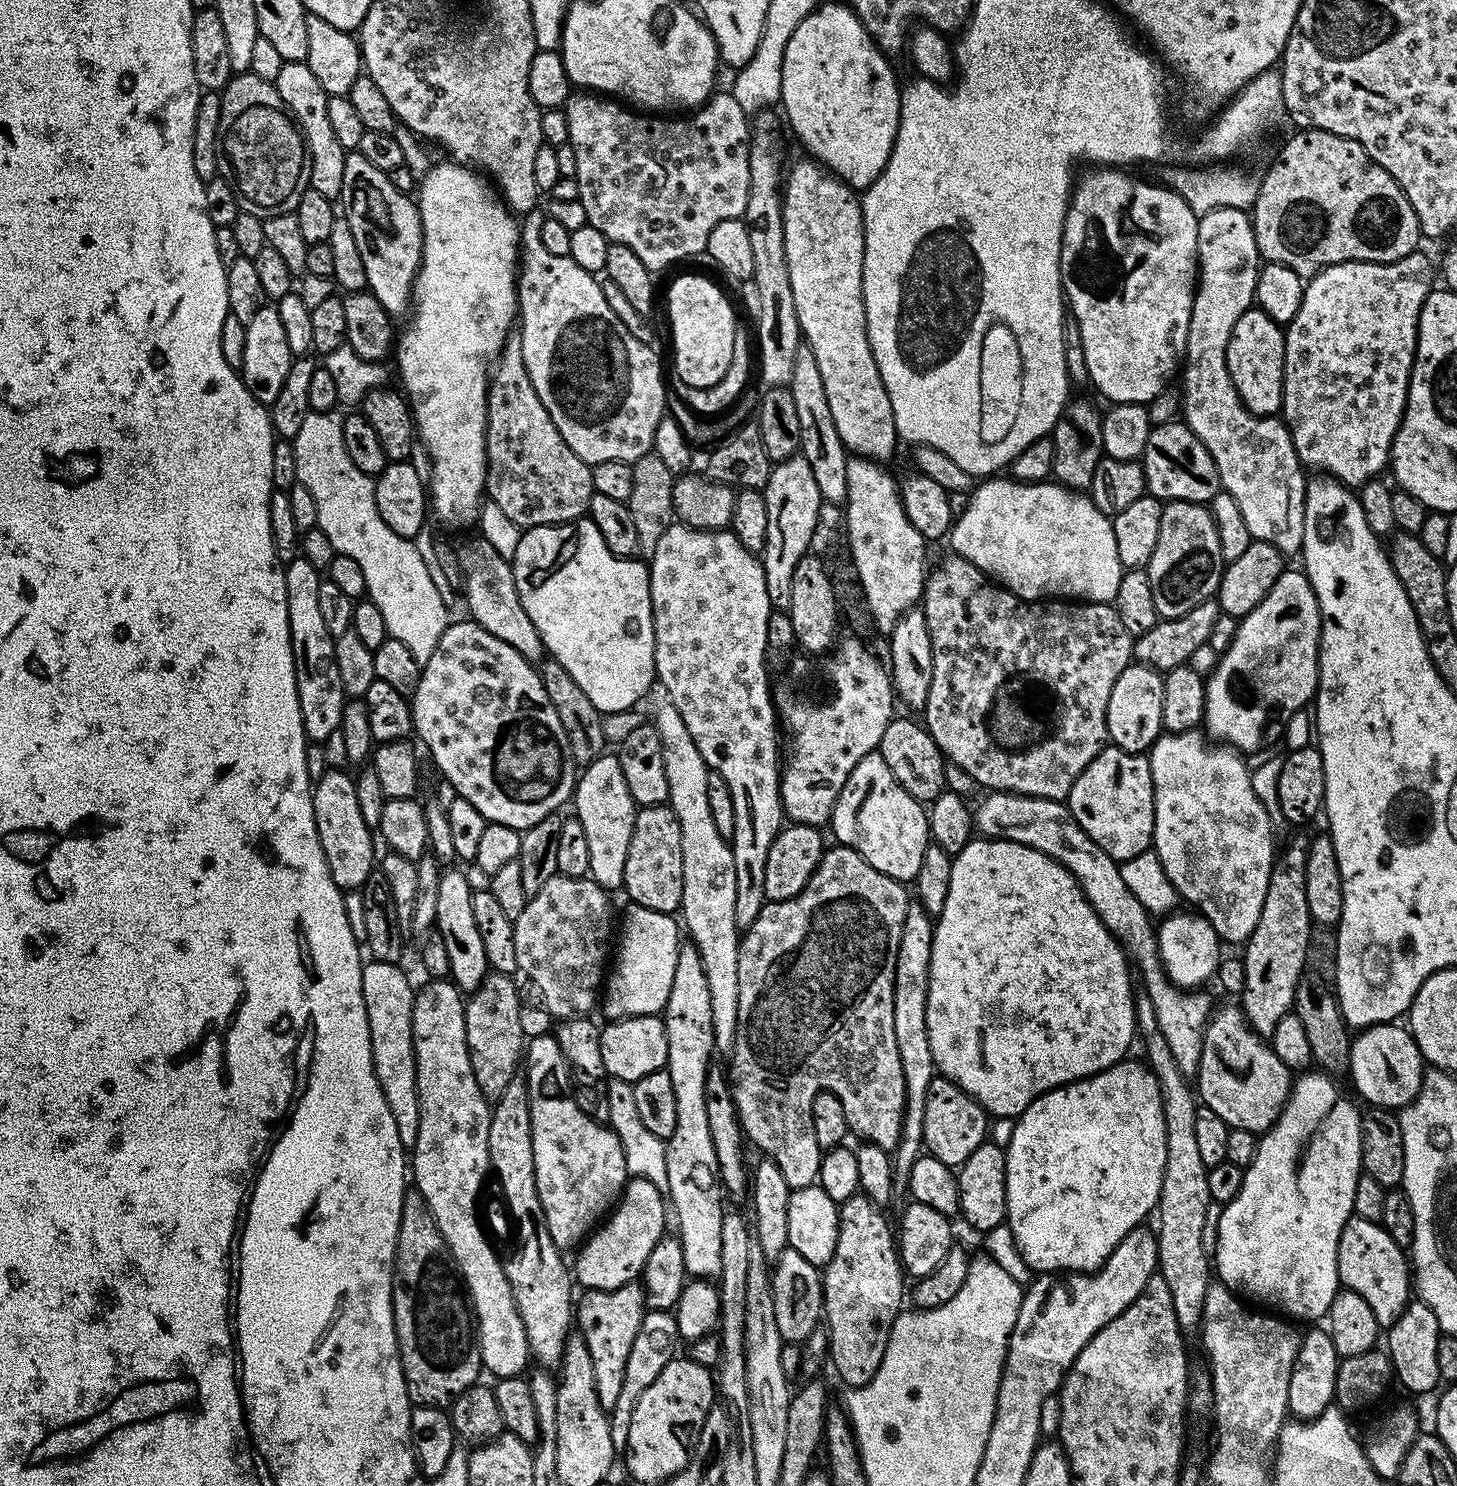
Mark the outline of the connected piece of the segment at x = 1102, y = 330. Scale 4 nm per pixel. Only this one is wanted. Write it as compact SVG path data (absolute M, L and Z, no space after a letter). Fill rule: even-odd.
M1100 166L1089 176L1079 177L1070 196L1068 213L1064 219L1064 237L1060 243L1060 282L1066 297L1070 316L1076 319L1076 328L1080 331L1080 348L1084 351L1084 368L1096 388L1113 388L1116 392L1145 392L1148 398L1155 398L1169 387L1172 375L1177 375L1185 357L1186 338L1190 330L1190 314L1196 297L1198 283L1198 217L1186 206L1186 202L1171 188L1159 183L1147 184L1144 180L1135 180L1127 176L1127 171L1112 166Z

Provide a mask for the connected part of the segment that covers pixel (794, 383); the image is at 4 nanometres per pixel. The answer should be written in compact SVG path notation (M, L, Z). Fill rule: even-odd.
M806 342L798 346L798 354L794 354L794 374L786 386L794 394L794 410L798 413L801 442L799 455L810 462L810 471L814 473L814 482L818 482L818 494L825 505L843 505L848 499L848 487L846 486L846 466L850 459L850 453L845 448L842 438L838 438L838 426L834 426L834 418L830 414L830 401L826 399L826 386L822 382L822 373L818 371L818 362L814 359L814 350Z

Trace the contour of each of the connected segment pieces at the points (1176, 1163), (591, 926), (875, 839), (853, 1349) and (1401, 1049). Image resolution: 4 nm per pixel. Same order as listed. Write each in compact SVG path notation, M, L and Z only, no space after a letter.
M1169 1154L1166 1158L1166 1170L1162 1174L1162 1190L1160 1191L1160 1203L1158 1205L1158 1216L1160 1212L1160 1228L1158 1227L1158 1235L1156 1237L1156 1245L1158 1246L1158 1272L1159 1275L1166 1278L1166 1286L1170 1286L1170 1294L1174 1298L1174 1314L1180 1323L1180 1330L1185 1334L1195 1333L1200 1327L1200 1319L1204 1317L1204 1307L1206 1306L1206 1290L1210 1283L1210 1254L1203 1248L1203 1227L1209 1224L1210 1217L1207 1214L1207 1208L1213 1205L1210 1198L1210 1182L1208 1181L1208 1169L1202 1162L1202 1158L1198 1158L1194 1154L1188 1156L1176 1156Z
M557 874L550 878L550 882L546 882L546 886L542 886L542 890L529 895L528 905L514 922L514 951L518 954L518 969L532 979L532 984L540 991L549 1014L556 1016L557 1021L587 1017L588 1011L595 1004L597 1007L598 997L606 980L610 945L614 940L612 900L608 896L611 895L590 878L570 878Z
M878 750L866 754L850 770L850 778L846 778L832 811L831 828L843 847L854 849L874 870L901 882L915 881L922 854L926 854L930 843L925 805L898 786L898 778L890 774L890 766L882 762Z
M857 1194L839 1205L840 1221L838 1222L838 1242L834 1246L834 1254L830 1262L823 1265L824 1311L823 1319L828 1329L828 1351L830 1364L836 1367L840 1380L848 1384L849 1389L861 1388L878 1374L878 1366L882 1366L882 1358L886 1354L886 1346L890 1338L890 1330L897 1316L902 1311L900 1303L906 1300L906 1273L898 1255L898 1244L894 1239L894 1228L888 1225L881 1209L873 1204L867 1196Z
M1389 1022L1375 1024L1373 1028L1365 1028L1355 1033L1350 1050L1347 1075L1352 1076L1352 1084L1356 1087L1357 1094L1362 1099L1369 1100L1367 1102L1369 1105L1389 1110L1405 1108L1420 1093L1425 1071L1424 1055L1420 1052L1420 1047L1417 1046L1415 1038L1407 1027L1396 1022Z

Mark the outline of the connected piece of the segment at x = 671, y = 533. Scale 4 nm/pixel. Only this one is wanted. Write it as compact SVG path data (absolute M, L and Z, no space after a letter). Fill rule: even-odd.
M673 522L662 534L658 546L650 558L650 594L652 595L652 621L654 622L654 638L656 639L656 680L668 691L667 699L682 714L682 722L686 722L686 730L694 738L698 746L698 754L708 763L711 771L722 774L726 786L730 790L730 798L734 798L734 834L731 838L732 853L734 854L734 918L736 927L743 930L749 928L758 918L758 914L765 906L766 897L766 854L770 854L770 846L774 838L785 827L786 817L784 807L780 801L780 773L782 771L782 756L776 753L776 724L778 728L778 713L770 695L769 669L764 662L766 650L766 630L768 629L768 615L774 610L770 598L766 594L766 578L764 565L758 559L757 553L746 550L742 542L730 530L705 530L691 528L688 524Z

